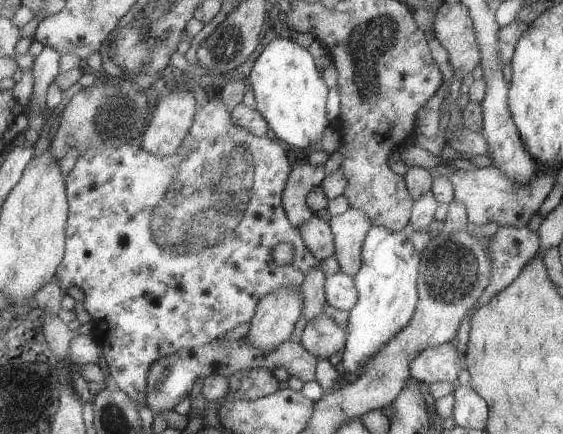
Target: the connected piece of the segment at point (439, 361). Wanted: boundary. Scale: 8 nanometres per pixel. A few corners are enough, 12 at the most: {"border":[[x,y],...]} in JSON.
{"border":[[458,346],[422,350],[409,365],[420,383],[451,382],[465,365]]}

